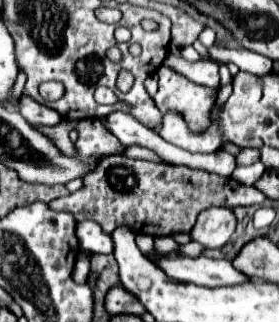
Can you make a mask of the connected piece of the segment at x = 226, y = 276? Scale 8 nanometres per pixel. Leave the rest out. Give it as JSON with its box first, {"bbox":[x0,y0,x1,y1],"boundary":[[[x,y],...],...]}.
{"bbox":[157,253,249,287],"boundary":[[[165,253],[157,261],[169,277],[183,283],[197,283],[203,287],[233,287],[249,281],[239,273],[229,259],[209,259],[209,257],[177,257],[175,253]]]}

